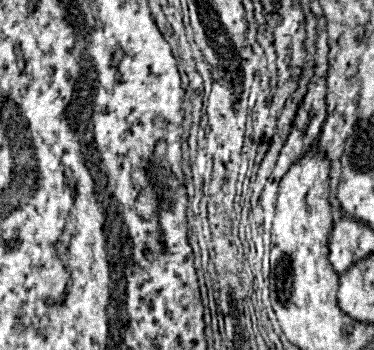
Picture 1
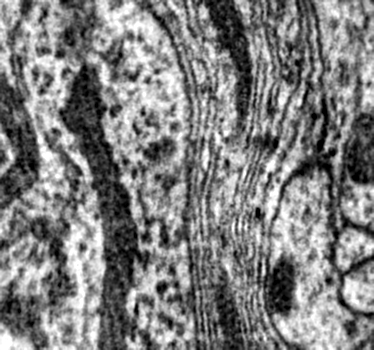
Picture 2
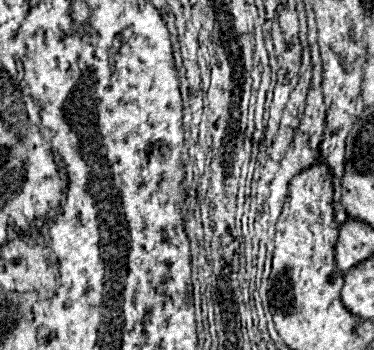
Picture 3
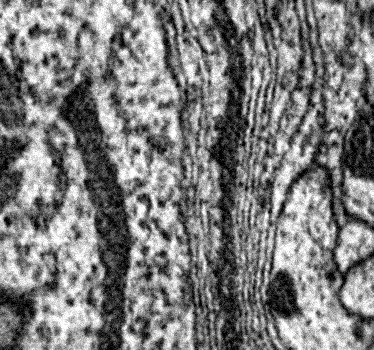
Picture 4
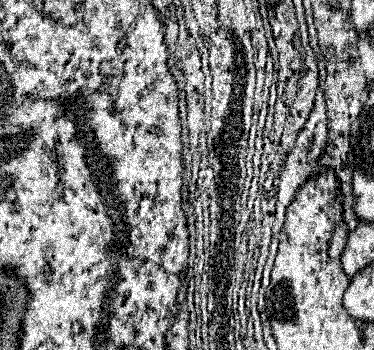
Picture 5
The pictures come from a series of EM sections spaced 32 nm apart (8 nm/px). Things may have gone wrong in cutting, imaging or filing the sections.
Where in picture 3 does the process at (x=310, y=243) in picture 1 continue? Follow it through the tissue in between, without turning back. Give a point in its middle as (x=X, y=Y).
(x=304, y=286)

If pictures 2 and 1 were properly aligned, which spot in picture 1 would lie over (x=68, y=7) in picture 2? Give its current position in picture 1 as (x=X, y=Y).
(x=74, y=9)

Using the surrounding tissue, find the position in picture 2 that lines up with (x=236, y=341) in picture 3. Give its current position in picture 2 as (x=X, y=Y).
(x=235, y=343)

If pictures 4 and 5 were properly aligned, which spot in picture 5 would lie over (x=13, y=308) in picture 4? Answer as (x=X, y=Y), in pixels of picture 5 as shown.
(x=6, y=300)

